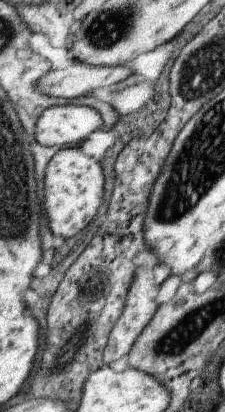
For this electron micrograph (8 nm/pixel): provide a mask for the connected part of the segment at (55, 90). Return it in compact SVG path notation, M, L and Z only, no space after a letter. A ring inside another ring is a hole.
M78 63L69 68L51 69L49 74L44 74L37 81L35 87L51 98L80 97L100 86L110 87L132 73L124 66L102 68Z

